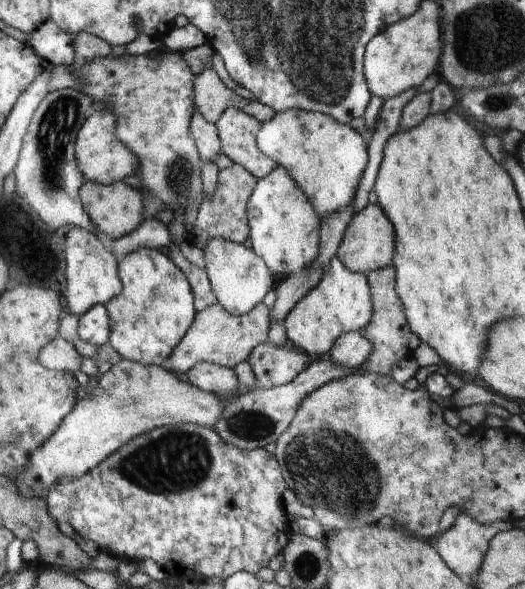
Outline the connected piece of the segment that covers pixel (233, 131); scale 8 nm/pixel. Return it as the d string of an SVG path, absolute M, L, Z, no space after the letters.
M230 107L219 116L215 125L221 142L221 152L257 179L270 174L278 166L257 147L256 133L261 125L257 118Z

